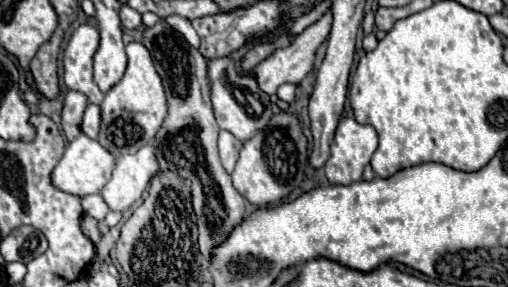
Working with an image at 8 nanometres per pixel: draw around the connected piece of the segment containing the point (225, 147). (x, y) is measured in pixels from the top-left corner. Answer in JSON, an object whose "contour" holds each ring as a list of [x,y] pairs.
{"contour":[[[220,131],[220,137],[218,137],[218,149],[220,149],[220,161],[224,165],[224,169],[228,173],[234,171],[234,165],[236,165],[236,159],[238,159],[238,153],[240,153],[240,147],[242,143],[232,137],[232,133],[228,131]]]}

